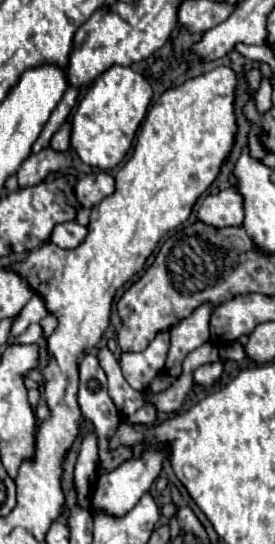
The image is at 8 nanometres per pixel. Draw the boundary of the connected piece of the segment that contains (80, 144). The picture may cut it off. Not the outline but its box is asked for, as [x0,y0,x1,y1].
[70,66,152,170]

